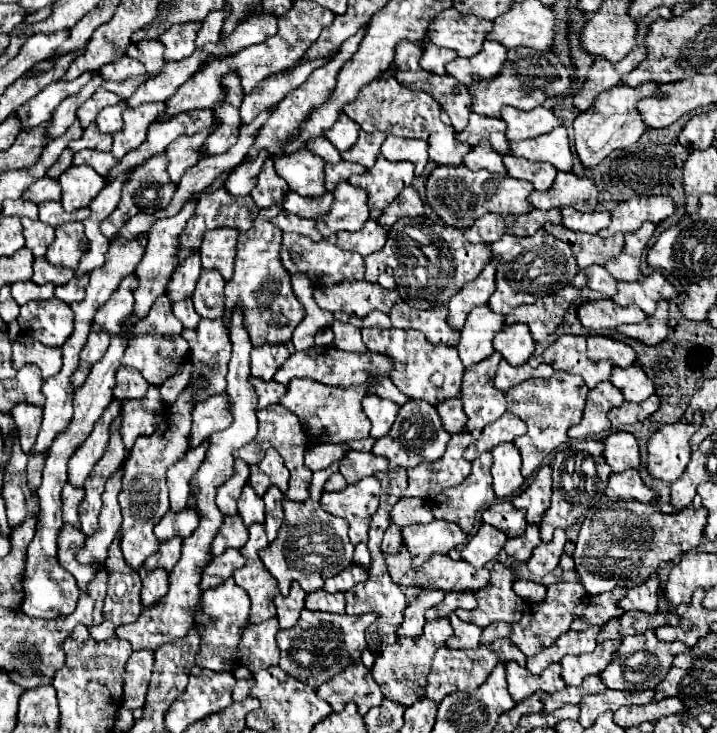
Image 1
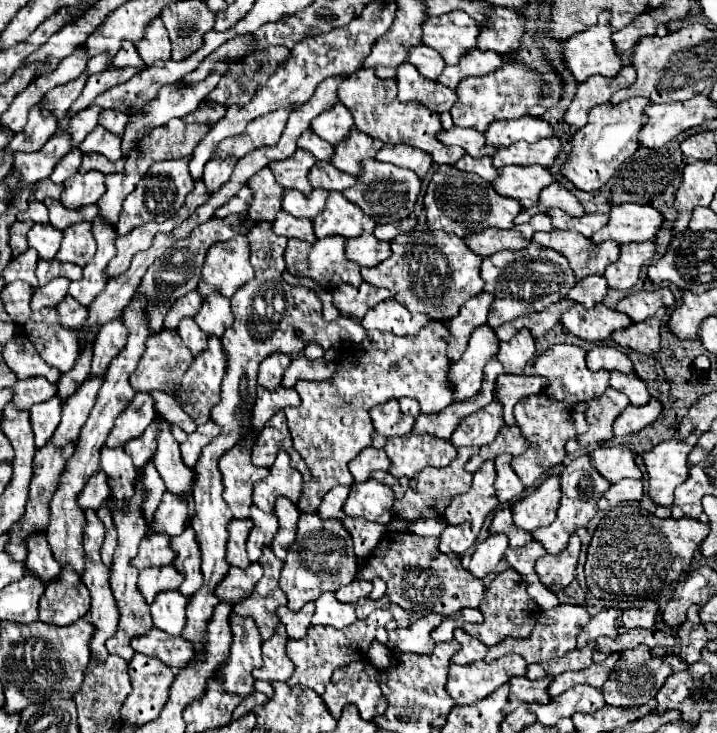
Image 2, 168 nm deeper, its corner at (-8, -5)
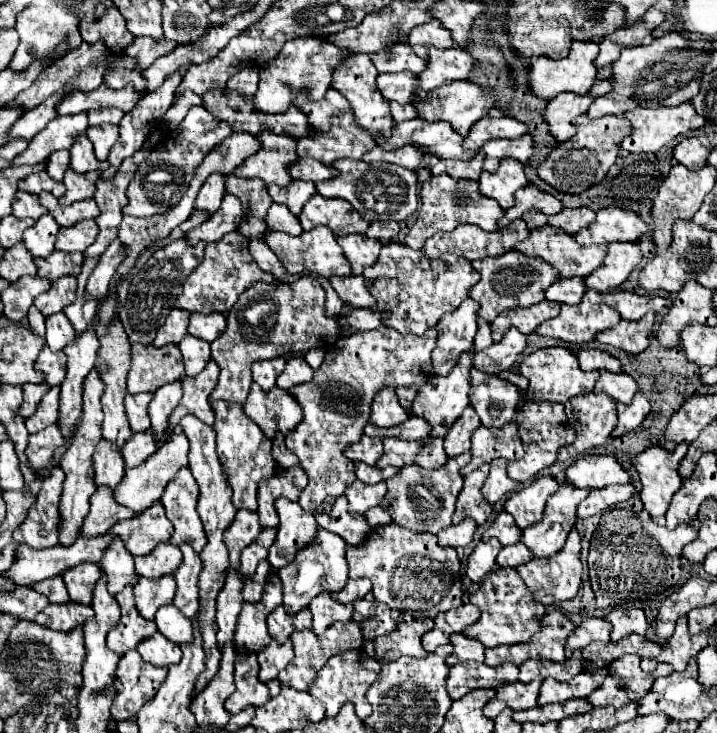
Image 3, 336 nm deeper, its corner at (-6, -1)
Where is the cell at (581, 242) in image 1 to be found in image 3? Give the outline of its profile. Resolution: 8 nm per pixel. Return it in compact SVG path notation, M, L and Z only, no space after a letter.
M539 227L531 231L531 237L515 245L517 251L539 255L553 263L561 271L561 277L587 277L601 267L607 255L607 247L579 245L573 235L557 227Z

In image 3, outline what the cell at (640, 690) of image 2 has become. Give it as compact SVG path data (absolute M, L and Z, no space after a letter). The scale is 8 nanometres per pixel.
M623 655L609 665L609 673L601 687L597 687L589 695L589 703L593 707L625 707L631 701L639 701L643 695L649 693L649 687L659 675L665 675L663 669L669 671L669 665L659 665L653 673L645 673L639 667L639 655Z

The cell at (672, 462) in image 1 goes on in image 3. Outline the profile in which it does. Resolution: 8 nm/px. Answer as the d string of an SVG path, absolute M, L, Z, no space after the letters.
M653 445L639 453L633 461L643 483L641 501L653 519L665 515L673 493L683 483L679 475L679 461L685 455L683 449L687 451L685 445L677 447L675 451L667 451L661 445Z

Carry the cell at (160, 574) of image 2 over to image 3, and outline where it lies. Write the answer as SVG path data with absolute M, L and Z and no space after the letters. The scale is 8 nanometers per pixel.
M165 575L161 579L145 579L139 577L139 583L133 587L137 611L145 619L153 619L157 607L171 603L175 595L175 579L173 575Z

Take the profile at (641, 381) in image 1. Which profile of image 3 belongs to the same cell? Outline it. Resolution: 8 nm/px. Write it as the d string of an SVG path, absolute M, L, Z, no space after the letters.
M601 371L601 379L597 381L595 393L605 393L621 403L629 403L637 393L637 383L627 373L611 373Z

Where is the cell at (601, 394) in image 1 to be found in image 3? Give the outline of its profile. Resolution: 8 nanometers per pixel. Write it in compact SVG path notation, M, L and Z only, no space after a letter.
M605 393L575 395L565 403L565 413L577 429L575 443L567 445L569 457L603 445L617 425L617 401Z

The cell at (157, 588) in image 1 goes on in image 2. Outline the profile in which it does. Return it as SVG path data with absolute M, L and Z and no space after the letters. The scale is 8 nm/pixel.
M163 591L151 605L153 625L169 635L181 635L187 599L179 591Z

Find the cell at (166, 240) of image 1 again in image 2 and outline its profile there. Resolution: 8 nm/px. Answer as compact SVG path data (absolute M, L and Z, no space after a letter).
M135 295L131 305L123 311L123 325L129 331L127 345L111 361L107 377L105 377L105 381L99 389L99 395L97 395L97 403L95 403L95 407L93 407L93 411L87 419L87 423L81 429L75 453L69 459L67 469L61 475L59 487L57 487L57 491L51 499L51 523L47 527L47 543L49 543L55 559L59 559L59 565L71 565L79 575L83 575L83 567L85 567L85 555L83 555L83 515L85 515L85 511L79 507L77 497L79 497L79 491L83 491L87 479L95 471L99 471L101 447L107 441L107 435L111 433L111 427L115 425L115 419L127 409L127 405L135 397L135 391L129 385L129 375L135 371L135 367L139 363L139 357L145 351L145 339L151 335L151 331L147 327L147 317L145 317L145 299L141 295Z

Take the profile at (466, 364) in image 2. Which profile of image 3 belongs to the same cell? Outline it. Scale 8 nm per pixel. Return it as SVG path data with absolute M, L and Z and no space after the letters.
M467 351L459 357L457 365L451 369L451 373L447 377L441 377L441 375L435 375L429 379L429 383L425 383L425 387L417 393L415 401L413 401L413 407L409 411L409 415L421 415L425 417L433 431L431 435L433 437L445 437L449 427L455 423L455 419L461 415L461 411L469 405L469 391L471 391L471 377L469 377L469 371L473 369L473 351Z

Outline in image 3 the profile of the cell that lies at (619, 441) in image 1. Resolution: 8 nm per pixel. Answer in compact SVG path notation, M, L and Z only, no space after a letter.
M583 455L565 471L565 477L575 487L591 489L631 481L629 471L623 469L615 455Z

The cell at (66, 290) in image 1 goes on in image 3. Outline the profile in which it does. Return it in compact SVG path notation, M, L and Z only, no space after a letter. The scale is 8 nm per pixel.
M55 313L47 317L47 345L53 351L59 351L65 347L65 343L69 343L69 339L73 339L75 329L69 323L69 319L65 317L65 313Z

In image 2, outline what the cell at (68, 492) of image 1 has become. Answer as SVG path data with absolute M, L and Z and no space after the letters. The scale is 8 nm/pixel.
M97 471L95 475L91 475L91 479L87 481L87 485L77 501L81 507L99 509L107 501L109 493L111 493L111 489L107 483L107 475L103 475L103 471Z

